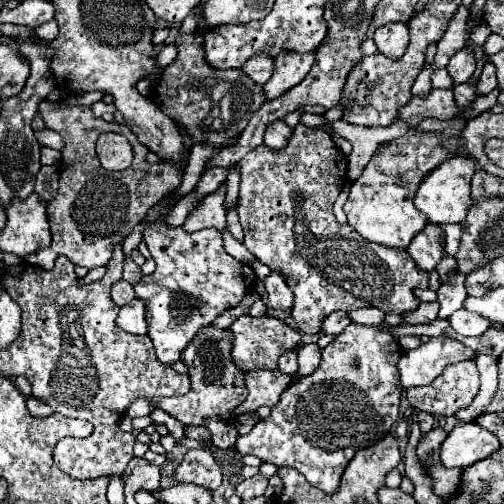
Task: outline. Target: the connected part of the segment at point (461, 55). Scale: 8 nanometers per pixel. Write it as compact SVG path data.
M469 49L457 51L457 53L449 59L447 71L449 71L449 77L453 79L455 85L469 81L471 75L473 75L473 71L475 71L475 57L473 57L473 51L469 51Z

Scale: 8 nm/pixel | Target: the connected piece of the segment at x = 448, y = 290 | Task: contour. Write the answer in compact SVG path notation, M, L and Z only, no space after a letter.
M455 273L455 277L451 277L451 281L441 285L441 289L437 291L437 295L439 295L437 301L441 303L439 317L449 319L449 315L453 311L463 307L463 301L467 299L467 291L463 287L463 281L465 281L465 275L463 273Z

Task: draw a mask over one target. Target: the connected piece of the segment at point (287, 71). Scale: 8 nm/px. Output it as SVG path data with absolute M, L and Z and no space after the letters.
M281 51L275 59L275 71L271 79L265 83L265 97L267 101L277 99L291 87L299 85L305 75L309 73L311 65L315 61L315 53L293 53L293 51Z

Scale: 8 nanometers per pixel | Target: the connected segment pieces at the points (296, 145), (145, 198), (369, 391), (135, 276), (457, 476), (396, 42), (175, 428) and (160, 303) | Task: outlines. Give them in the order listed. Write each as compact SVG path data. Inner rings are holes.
M299 123L295 127L295 139L291 139L287 147L283 147L281 151L273 151L265 145L259 145L249 151L239 161L239 165L241 183L237 215L245 231L243 243L271 271L287 275L287 285L295 295L291 315L301 333L319 333L325 317L339 309L355 311L359 307L377 307L385 313L409 313L419 307L419 299L413 291L417 287L427 287L427 273L415 267L407 251L369 243L361 235L357 235L353 227L335 223L333 203L345 183L347 157L339 147L335 147L327 131Z
M43 99L39 103L39 113L43 115L45 127L57 131L63 137L65 147L61 149L63 159L61 159L61 177L59 177L59 189L55 193L55 197L47 203L47 215L49 215L49 223L51 223L51 245L47 248L35 251L33 255L27 255L25 261L33 263L41 269L51 269L55 263L55 259L59 255L69 257L69 261L73 265L81 265L87 269L93 267L103 267L107 265L107 261L111 259L111 251L113 247L119 243L119 239L127 237L133 227L145 217L145 213L159 203L159 199L167 197L169 193L173 193L183 177L183 167L175 165L175 163L155 163L149 165L145 161L147 149L137 141L137 137L131 133L131 129L127 125L117 125L117 123L107 123L101 117L95 117L93 111L89 107L61 107L61 103L51 103L47 99ZM101 133L121 133L129 139L129 143L133 143L133 163L131 167L127 167L125 171L105 171L103 167L99 167L99 159L95 155L95 143L97 143L97 135Z
M351 323L323 349L319 367L283 391L267 419L235 443L239 455L257 455L277 467L293 467L325 493L339 487L347 463L359 449L381 441L395 425L401 403L397 361L403 355L397 339L379 327Z
M125 257L125 263L123 263L123 279L129 281L131 285L135 285L139 279L141 279L141 267L133 263L131 257Z
M441 463L429 467L425 471L431 479L433 479L433 493L445 501L449 501L457 489L459 489L459 481L461 481L461 475L463 475L463 469L455 469L455 471L447 471Z
M389 23L389 25L383 25L383 27L379 27L375 31L373 41L375 41L377 49L385 57L397 61L405 53L405 45L409 45L407 25L405 23Z
M155 411L155 413L153 413L153 419L155 419L155 421L159 421L159 423L163 423L163 425L169 429L171 437L173 437L177 443L179 443L181 439L185 439L185 431L183 431L183 425L181 425L177 419L173 419L173 417L165 415L163 411Z
M159 219L145 227L143 239L157 269L135 285L135 295L147 307L147 335L155 345L157 359L171 365L179 361L181 351L201 327L211 325L215 317L245 297L255 283L255 273L249 265L225 253L221 233L215 229L187 233L181 227L169 229Z

